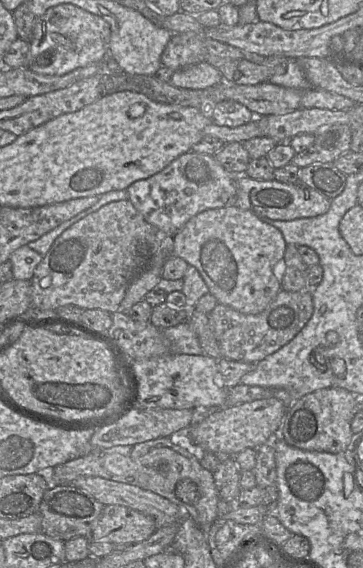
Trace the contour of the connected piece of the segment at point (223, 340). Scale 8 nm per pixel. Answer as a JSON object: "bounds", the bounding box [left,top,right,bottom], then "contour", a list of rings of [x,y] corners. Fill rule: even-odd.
{"bounds":[209,289,313,364],"contour":[[[281,289],[267,308],[258,314],[245,314],[217,303],[209,314],[209,320],[222,358],[255,364],[290,342],[310,320],[313,311],[311,290],[290,292]]]}

